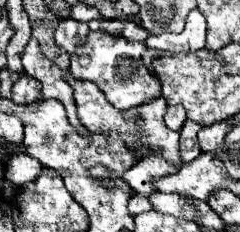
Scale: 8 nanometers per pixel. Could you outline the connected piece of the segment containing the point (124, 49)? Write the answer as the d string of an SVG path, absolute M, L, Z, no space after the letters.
M93 32L89 34L87 42L75 50L71 58L71 74L77 80L95 82L115 108L127 110L131 106L139 106L143 102L149 102L149 98L157 98L161 94L157 76L153 76L143 66L141 54L145 48L145 42L127 42L125 38L113 38L105 32Z

